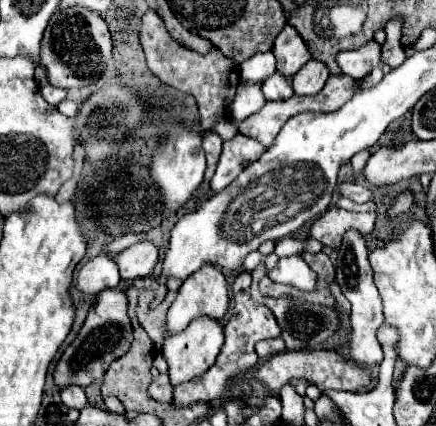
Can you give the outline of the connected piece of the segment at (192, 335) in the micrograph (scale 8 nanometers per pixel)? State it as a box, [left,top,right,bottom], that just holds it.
[163,315,225,385]

